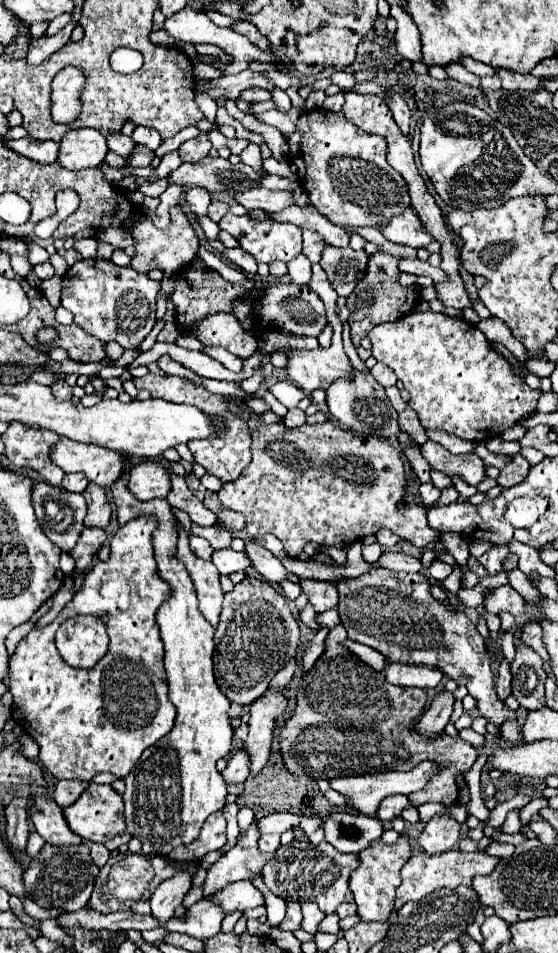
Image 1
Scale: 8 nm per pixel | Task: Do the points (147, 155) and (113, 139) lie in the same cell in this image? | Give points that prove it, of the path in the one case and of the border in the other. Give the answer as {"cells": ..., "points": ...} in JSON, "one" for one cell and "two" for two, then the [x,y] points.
{"cells":"two","points":[[126,160],[128,159],[128,156],[131,156],[134,153],[134,148],[136,147],[136,144]]}

